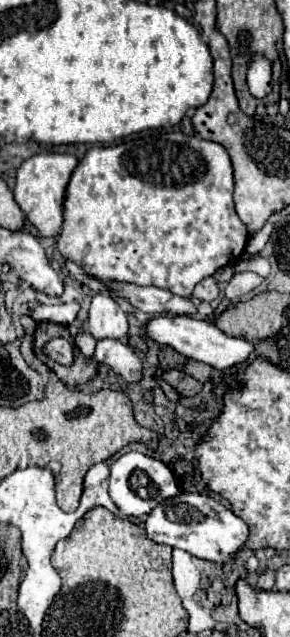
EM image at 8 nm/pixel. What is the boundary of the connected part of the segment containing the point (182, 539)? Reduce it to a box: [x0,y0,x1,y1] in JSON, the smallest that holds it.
[144,493,248,563]

